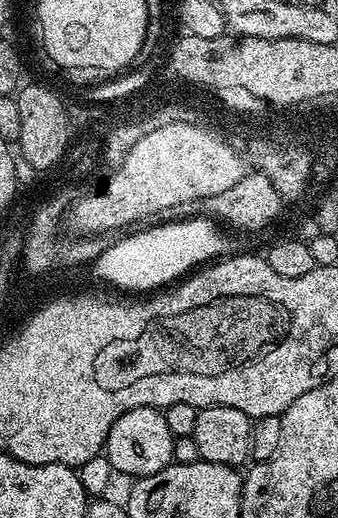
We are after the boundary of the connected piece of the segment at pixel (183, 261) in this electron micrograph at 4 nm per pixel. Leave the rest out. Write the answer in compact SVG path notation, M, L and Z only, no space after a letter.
M187 217L123 235L114 245L102 250L92 263L98 279L124 290L152 292L183 279L194 269L233 255L239 248L228 234L222 234L209 217Z

